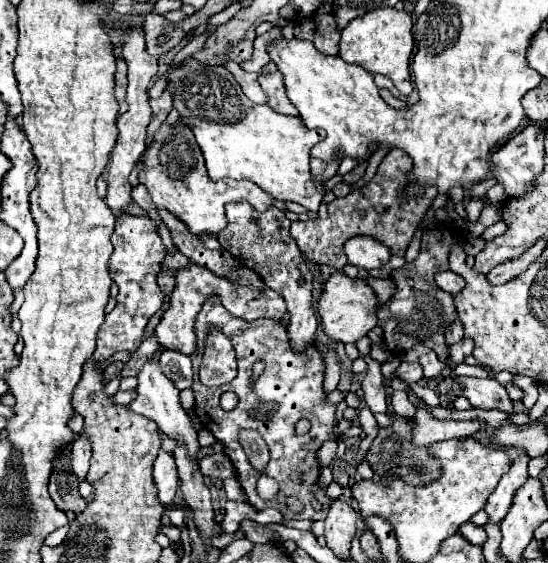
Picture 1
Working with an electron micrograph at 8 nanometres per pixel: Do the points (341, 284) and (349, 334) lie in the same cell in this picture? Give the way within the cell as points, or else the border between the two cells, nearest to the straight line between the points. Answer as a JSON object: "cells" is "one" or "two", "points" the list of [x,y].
{"cells":"one","points":[[344,310]]}

